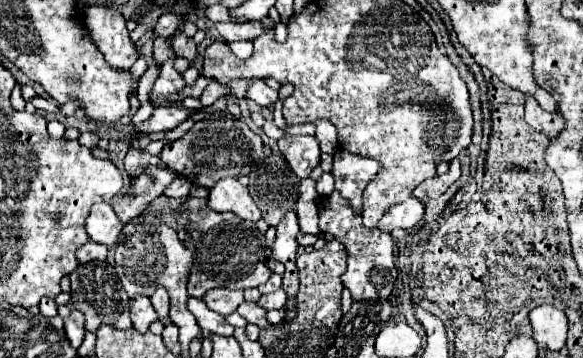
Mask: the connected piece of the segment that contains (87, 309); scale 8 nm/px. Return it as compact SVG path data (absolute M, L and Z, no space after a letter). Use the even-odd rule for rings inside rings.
M87 262L87 264L79 264L73 274L71 274L71 294L73 294L73 306L85 314L87 324L85 328L89 332L97 332L97 326L101 324L115 324L117 318L121 316L121 312L127 308L127 294L119 282L119 276L115 272L115 268L107 262Z

